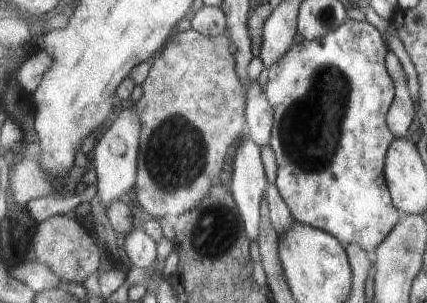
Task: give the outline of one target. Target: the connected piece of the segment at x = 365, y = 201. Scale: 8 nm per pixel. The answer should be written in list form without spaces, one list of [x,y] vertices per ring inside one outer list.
[[[350,19],[340,28],[328,32],[328,36],[324,36],[320,40],[299,39],[294,48],[272,68],[267,88],[268,100],[271,100],[276,115],[275,131],[272,134],[271,146],[276,151],[279,164],[277,184],[294,216],[298,221],[306,225],[316,226],[316,228],[331,232],[334,236],[339,237],[345,246],[347,244],[356,244],[356,246],[366,248],[373,255],[376,254],[379,247],[382,246],[383,242],[404,218],[404,214],[395,204],[387,179],[388,152],[391,151],[392,144],[395,143],[397,138],[388,122],[388,115],[397,97],[396,81],[391,75],[387,64],[387,56],[392,51],[391,47],[387,42],[386,36],[374,24],[368,21]]]

